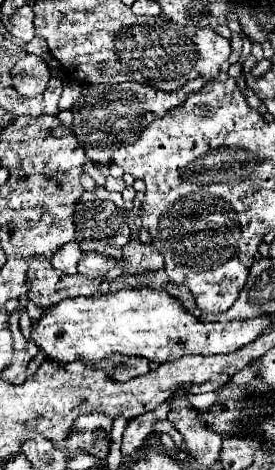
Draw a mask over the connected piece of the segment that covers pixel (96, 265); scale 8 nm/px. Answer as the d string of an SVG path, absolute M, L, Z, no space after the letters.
M83 253L79 259L79 273L93 277L93 279L103 279L105 273L115 267L115 259L99 253Z

